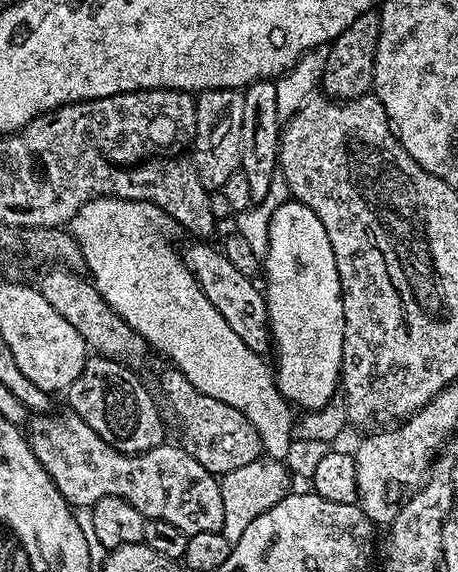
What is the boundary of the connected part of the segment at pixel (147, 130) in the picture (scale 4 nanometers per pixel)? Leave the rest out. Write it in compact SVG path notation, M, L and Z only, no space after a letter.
M171 88L142 89L138 92L121 92L108 98L92 100L92 140L102 146L102 150L118 162L130 162L140 156L147 159L155 157L159 152L156 145L163 144L170 150L191 145L194 141L197 97L191 92Z

